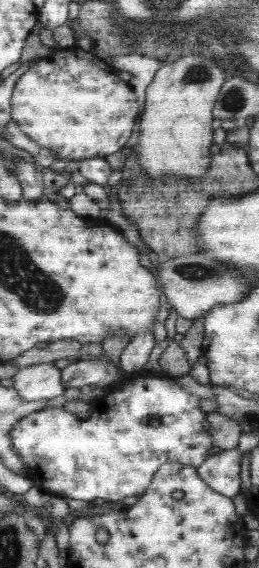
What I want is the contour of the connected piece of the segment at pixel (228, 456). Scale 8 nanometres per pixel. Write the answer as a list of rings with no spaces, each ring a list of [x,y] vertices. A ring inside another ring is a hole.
[[[238,448],[223,449],[218,454],[208,456],[196,469],[209,487],[233,499],[241,493],[239,477],[241,457],[242,453]]]

